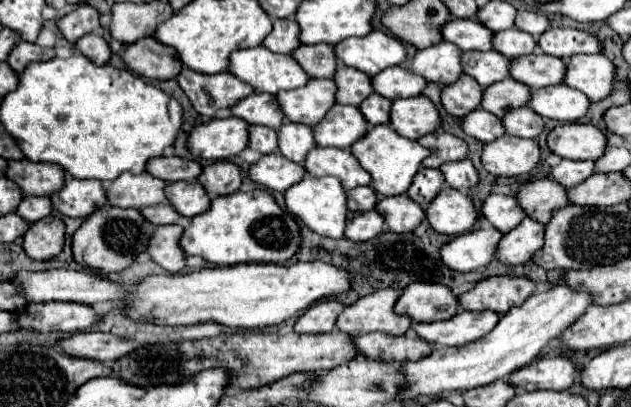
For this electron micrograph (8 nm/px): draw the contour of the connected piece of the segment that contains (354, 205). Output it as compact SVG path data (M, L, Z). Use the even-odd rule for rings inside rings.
M360 186L354 190L348 190L348 208L352 212L374 210L376 202L378 202L378 194L370 186Z

